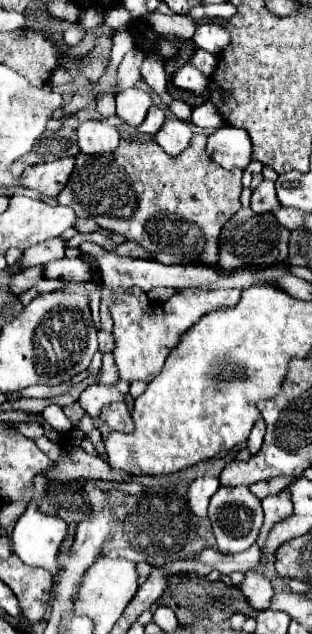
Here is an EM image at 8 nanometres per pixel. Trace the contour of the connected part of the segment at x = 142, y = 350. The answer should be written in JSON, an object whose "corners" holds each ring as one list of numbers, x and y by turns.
{"corners":[[141,288,117,290,117,298,109,306,109,314,115,322,113,358,119,372,119,380,125,382,151,382,163,368,167,354,177,346,183,332,187,332,201,316,215,308,229,308,239,302,241,290,179,290,167,304,153,304]]}

